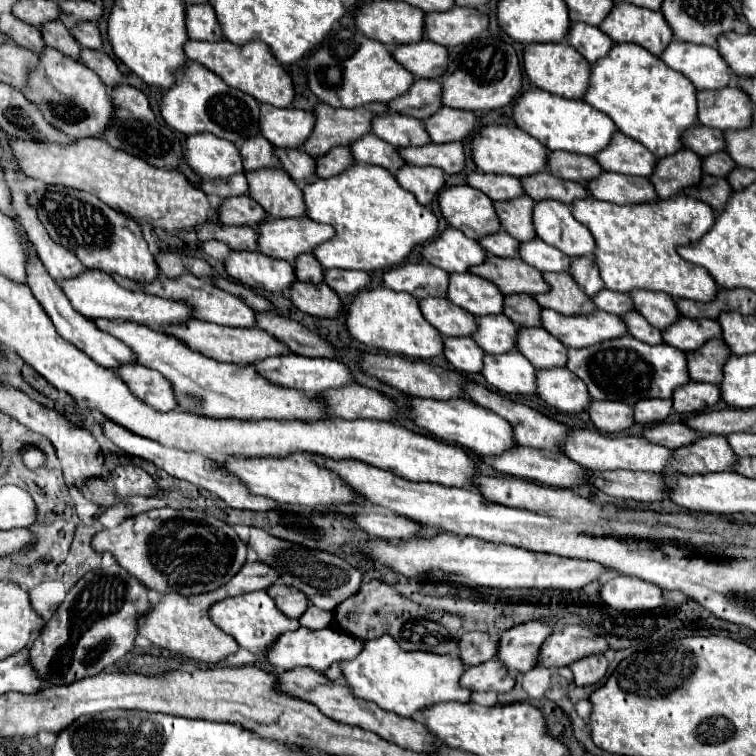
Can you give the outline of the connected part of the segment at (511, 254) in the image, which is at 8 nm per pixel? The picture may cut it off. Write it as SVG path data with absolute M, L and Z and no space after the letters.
M499 230L499 234L487 234L487 236L479 238L477 242L485 248L485 252L489 252L493 256L501 256L501 258L515 258L517 256L519 242L513 236L509 236L507 232Z

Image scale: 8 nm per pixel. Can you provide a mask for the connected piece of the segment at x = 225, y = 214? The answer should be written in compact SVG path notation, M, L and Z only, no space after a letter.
M235 196L235 198L225 198L221 206L217 208L219 220L229 226L251 226L257 228L259 222L265 220L265 212L253 198L249 196Z

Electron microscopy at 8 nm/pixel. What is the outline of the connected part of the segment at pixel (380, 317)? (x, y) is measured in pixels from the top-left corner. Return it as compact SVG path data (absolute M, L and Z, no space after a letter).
M385 286L361 290L355 294L345 314L345 328L349 330L351 338L359 340L367 348L389 354L415 360L427 360L441 354L441 334L437 334L437 330L433 330L433 326L429 326L429 322L423 318L419 302L405 292L395 292Z

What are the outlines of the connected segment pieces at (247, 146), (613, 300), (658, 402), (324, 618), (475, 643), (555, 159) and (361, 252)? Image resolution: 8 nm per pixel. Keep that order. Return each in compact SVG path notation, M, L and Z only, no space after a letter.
M261 136L247 138L239 146L239 152L243 158L245 170L259 170L259 168L277 166L277 158L273 158L273 144L265 142L265 138L261 138Z
M599 290L595 296L591 296L593 304L603 310L603 312L611 312L611 314L625 314L629 310L633 310L633 302L629 298L629 294L623 294L623 292L613 292L613 290Z
M645 398L633 406L633 418L639 424L655 424L663 422L673 408L671 400L663 398Z
M309 606L309 610L299 618L301 626L313 628L313 630L329 626L329 624L331 624L331 620L333 620L333 614L331 614L331 612L325 612L325 610L317 608L317 606Z
M467 632L461 636L459 656L467 666L477 666L495 658L497 644L499 636L491 636L485 632Z
M549 152L547 168L553 176L573 182L589 182L597 178L603 170L595 158L585 158L581 154L565 154L565 152Z
M353 164L345 172L331 176L331 178L317 178L311 184L303 186L303 200L305 200L305 212L311 220L331 224L335 228L335 236L319 246L313 248L313 256L319 260L323 268L343 268L343 270L383 270L399 266L409 252L433 240L437 236L437 218L431 210L421 206L407 190L403 190L395 176L381 168L381 166L365 166L365 164Z

